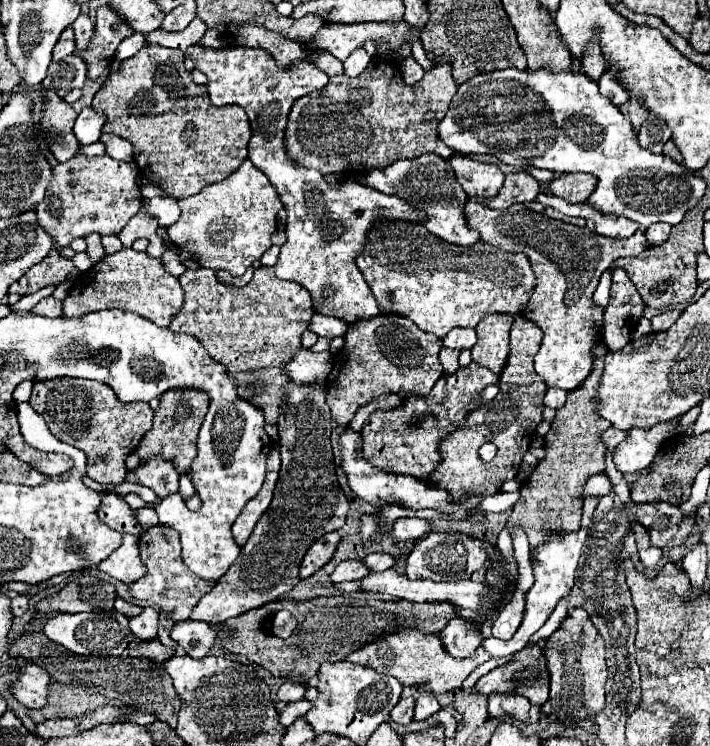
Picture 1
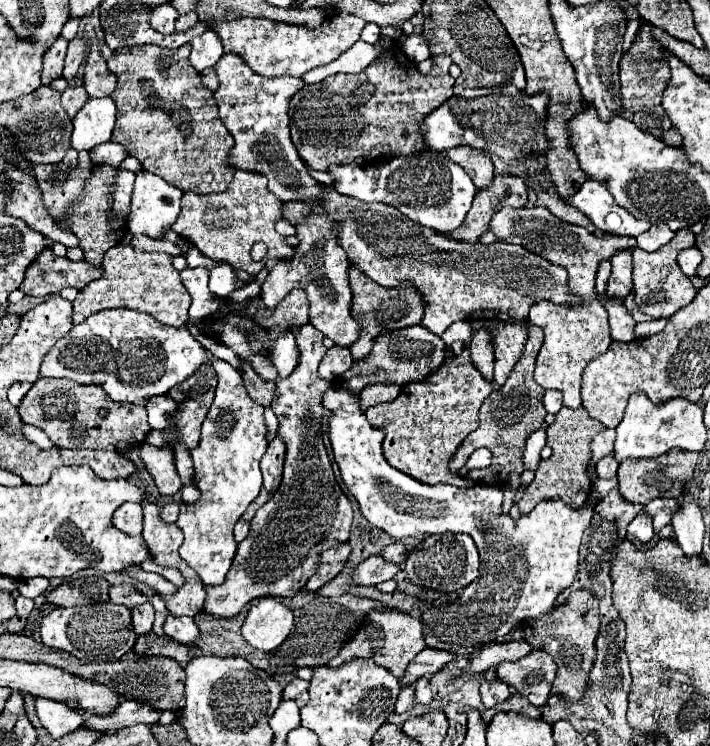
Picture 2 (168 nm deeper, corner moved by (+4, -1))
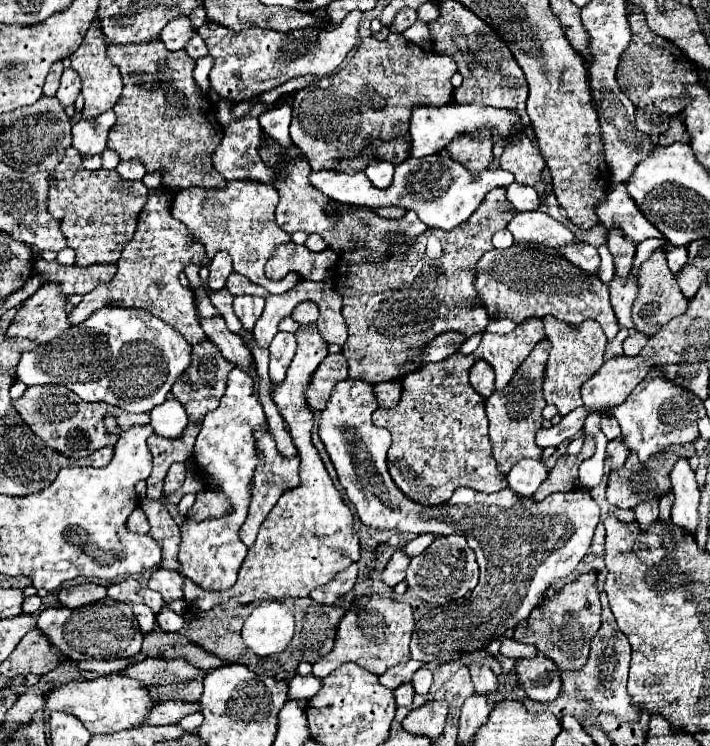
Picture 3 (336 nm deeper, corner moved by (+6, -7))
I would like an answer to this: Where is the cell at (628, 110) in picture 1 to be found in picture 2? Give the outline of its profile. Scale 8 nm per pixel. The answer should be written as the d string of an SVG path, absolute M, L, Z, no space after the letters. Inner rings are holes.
M645 24L637 32L633 46L623 54L619 76L621 76L621 104L625 112L639 112L641 108L651 108L661 102L661 94L671 78L671 72L659 48L661 44L651 36L651 24Z

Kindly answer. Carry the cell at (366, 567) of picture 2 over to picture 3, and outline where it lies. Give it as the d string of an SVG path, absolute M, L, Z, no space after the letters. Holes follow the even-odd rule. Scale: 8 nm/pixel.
M397 550L395 554L393 554L393 558L389 560L389 564L387 564L387 568L383 570L383 574L381 574L381 578L383 578L383 582L385 584L389 584L391 588L393 586L397 586L399 582L403 582L405 580L405 570L407 570L407 566L409 566L409 556L407 554L403 554L401 550Z

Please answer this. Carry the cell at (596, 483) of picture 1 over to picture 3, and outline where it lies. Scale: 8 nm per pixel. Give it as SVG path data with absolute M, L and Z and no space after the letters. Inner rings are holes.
M623 438L611 440L609 446L607 446L607 456L605 456L605 468L607 468L607 472L611 468L623 466L627 456L629 456L629 450L627 450L627 446L623 446Z

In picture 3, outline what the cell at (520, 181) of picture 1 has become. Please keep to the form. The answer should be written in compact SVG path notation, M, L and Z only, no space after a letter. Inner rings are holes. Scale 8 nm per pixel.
M505 188L491 190L481 206L471 214L463 226L455 230L427 230L419 234L411 244L403 238L393 240L393 252L385 256L365 256L357 252L347 252L339 256L335 272L335 288L343 296L343 316L349 326L349 338L343 344L343 356L349 362L349 378L363 378L371 384L381 384L387 380L401 380L405 374L415 372L421 366L423 348L443 332L461 332L473 336L485 332L489 318L485 306L475 304L475 262L493 248L491 236L497 230L503 230L515 212L511 210Z

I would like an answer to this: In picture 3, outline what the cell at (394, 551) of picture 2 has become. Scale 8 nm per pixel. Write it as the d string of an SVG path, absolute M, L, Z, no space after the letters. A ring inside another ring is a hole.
M419 534L415 540L411 540L407 546L403 546L403 552L411 554L411 558L413 558L413 556L421 554L433 540L435 540L435 534Z

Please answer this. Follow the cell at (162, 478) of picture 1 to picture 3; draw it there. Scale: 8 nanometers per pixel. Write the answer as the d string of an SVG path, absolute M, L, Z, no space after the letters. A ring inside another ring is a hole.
M173 464L169 468L169 472L167 472L167 476L165 476L165 488L163 488L163 492L165 494L175 492L177 488L181 488L183 480L185 480L185 464Z

